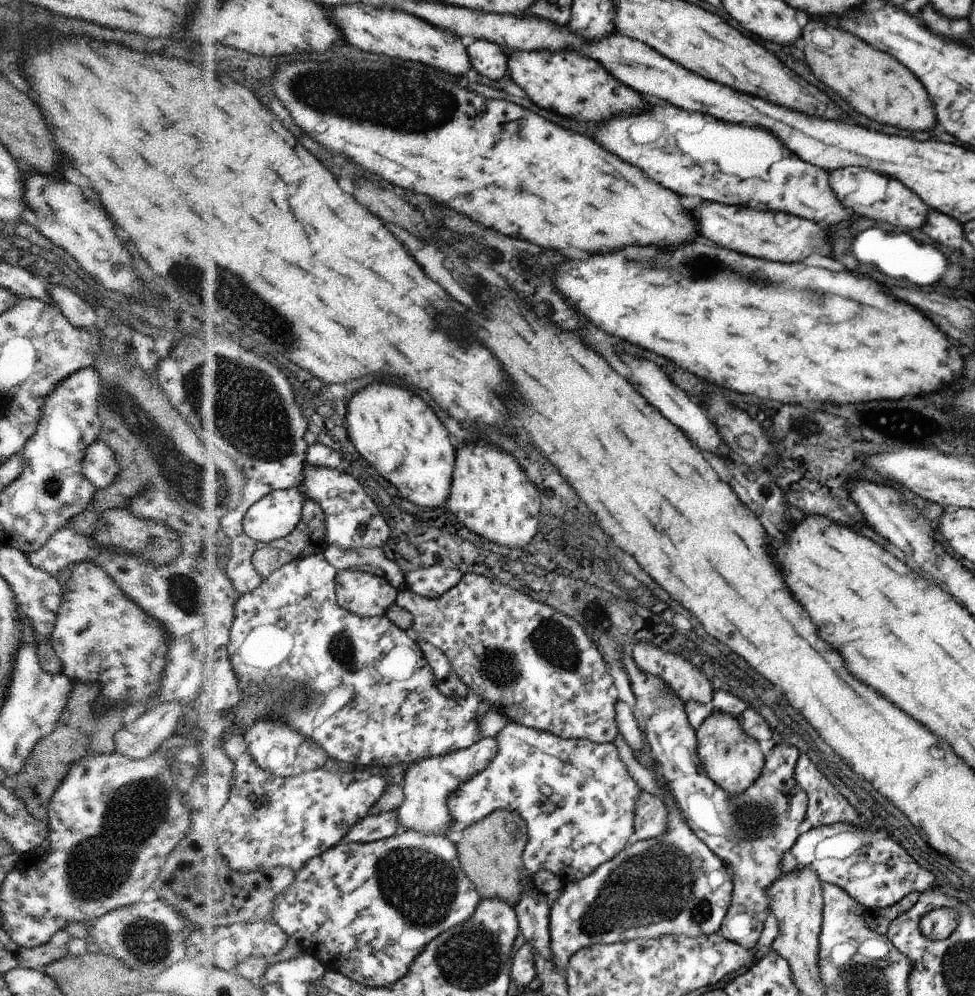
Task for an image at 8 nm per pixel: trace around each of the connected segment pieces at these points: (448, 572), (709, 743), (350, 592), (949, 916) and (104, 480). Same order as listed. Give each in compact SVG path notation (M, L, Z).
M442 563L429 568L419 568L406 574L407 588L429 599L446 595L463 578L459 569L446 568Z
M712 711L698 728L698 753L704 770L716 784L729 793L743 793L763 772L764 754L755 738L748 736L738 718Z
M350 569L339 571L337 592L339 603L345 609L364 618L387 615L388 611L398 602L400 594L400 590L395 587L387 575L377 576L376 574Z
M938 907L922 916L918 926L922 935L931 941L943 941L953 933L959 920L959 910L952 910L950 907Z
M96 439L88 448L81 462L83 475L97 488L104 490L119 478L123 465L118 462L115 452L103 440Z

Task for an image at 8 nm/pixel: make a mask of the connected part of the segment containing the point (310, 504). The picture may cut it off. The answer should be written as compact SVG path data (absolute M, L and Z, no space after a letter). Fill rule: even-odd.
M305 497L303 516L297 527L273 545L288 551L298 560L319 555L330 548L327 528L327 512L323 506Z

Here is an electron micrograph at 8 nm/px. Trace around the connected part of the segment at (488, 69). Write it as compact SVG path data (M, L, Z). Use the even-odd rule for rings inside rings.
M475 40L467 47L471 65L480 75L484 75L493 81L500 81L507 72L508 55L500 48L499 44Z

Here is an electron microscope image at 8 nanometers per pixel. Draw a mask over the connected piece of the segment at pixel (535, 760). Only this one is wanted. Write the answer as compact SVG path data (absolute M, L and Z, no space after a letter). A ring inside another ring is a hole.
M516 722L508 723L494 738L499 743L499 754L492 759L490 766L488 766L486 770L462 784L451 796L449 807L451 808L454 823L451 824L452 832L450 832L450 834L453 837L462 834L471 824L480 822L495 810L506 809L516 811L527 821L527 846L526 850L523 852L523 865L531 875L535 874L540 869L550 870L550 872L556 874L558 878L561 878L564 884L575 883L577 880L586 878L588 875L591 875L592 872L598 870L604 863L612 860L624 847L631 844L634 840L634 816L636 806L638 806L639 792L642 791L642 789L639 787L638 782L632 778L630 770L626 768L622 758L620 758L618 749L615 747L614 743L595 743L586 739L565 739L557 734L527 727ZM546 804L550 804L552 810L548 808L548 810L544 812L542 806L546 806Z

